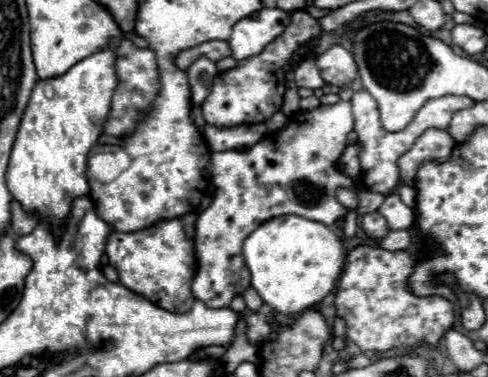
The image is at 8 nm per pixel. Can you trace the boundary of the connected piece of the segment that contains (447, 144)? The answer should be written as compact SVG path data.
M425 130L423 136L417 138L413 148L399 158L401 180L409 186L415 186L415 174L425 162L443 162L451 156L455 140L445 130Z

